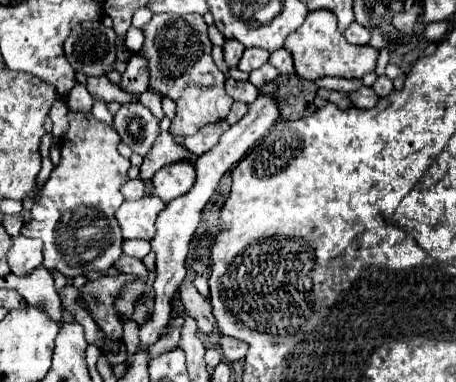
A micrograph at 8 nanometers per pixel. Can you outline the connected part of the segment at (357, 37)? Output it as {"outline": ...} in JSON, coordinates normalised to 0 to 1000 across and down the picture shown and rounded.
{"outline":[[[781,55],[754,81],[754,97],[759,97],[759,107],[768,107],[776,118],[803,118],[811,107],[811,86]]]}

